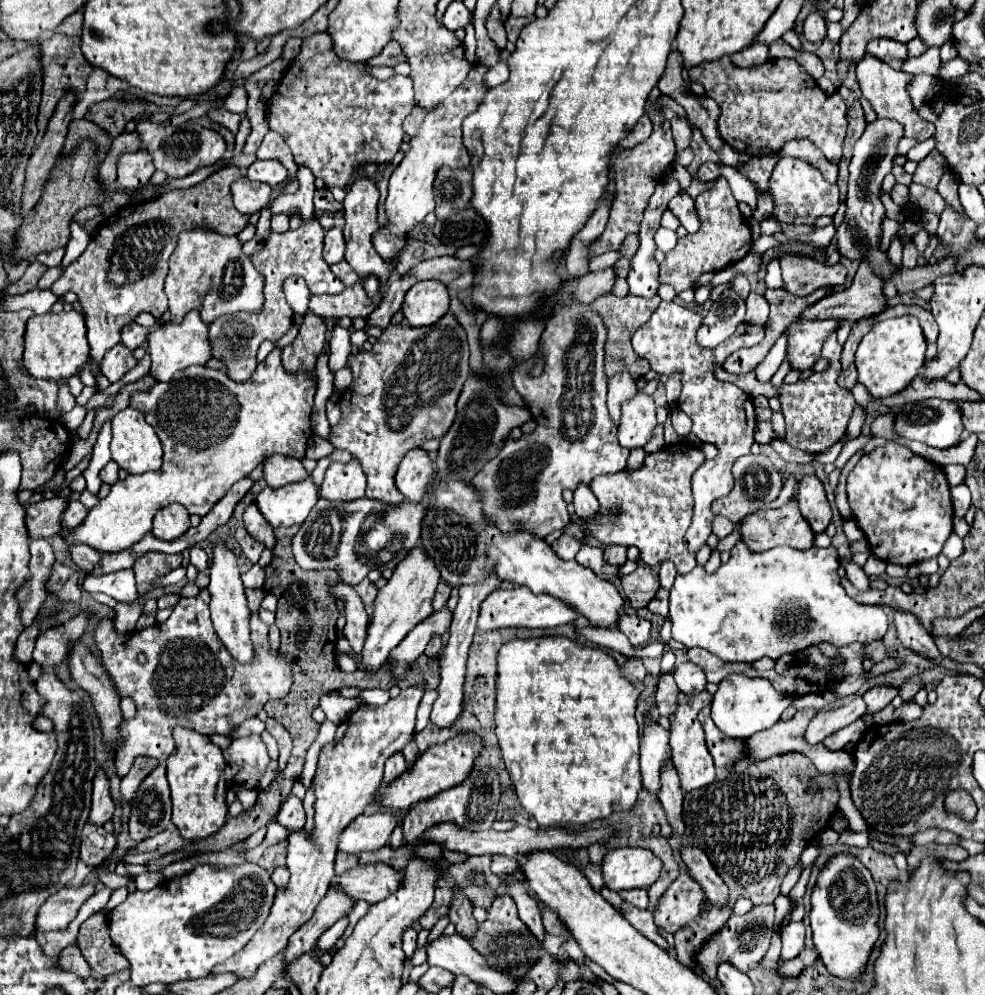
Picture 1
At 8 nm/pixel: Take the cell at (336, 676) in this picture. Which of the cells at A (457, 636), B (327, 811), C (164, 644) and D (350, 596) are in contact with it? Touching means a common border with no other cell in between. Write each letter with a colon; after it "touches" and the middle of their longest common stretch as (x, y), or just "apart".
A: touches (439, 674)
B: touches (414, 685)
C: touches (291, 682)
D: touches (333, 590)

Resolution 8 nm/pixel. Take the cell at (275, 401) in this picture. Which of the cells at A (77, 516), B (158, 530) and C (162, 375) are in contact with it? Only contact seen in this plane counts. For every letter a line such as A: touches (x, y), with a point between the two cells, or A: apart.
A: touches (82, 521)
B: touches (168, 505)
C: touches (182, 369)

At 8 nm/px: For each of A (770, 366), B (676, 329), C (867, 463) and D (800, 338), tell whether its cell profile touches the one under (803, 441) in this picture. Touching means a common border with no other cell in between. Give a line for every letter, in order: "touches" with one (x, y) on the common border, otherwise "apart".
A: touches (759, 378)
B: touches (742, 389)
C: apart
D: touches (824, 341)

